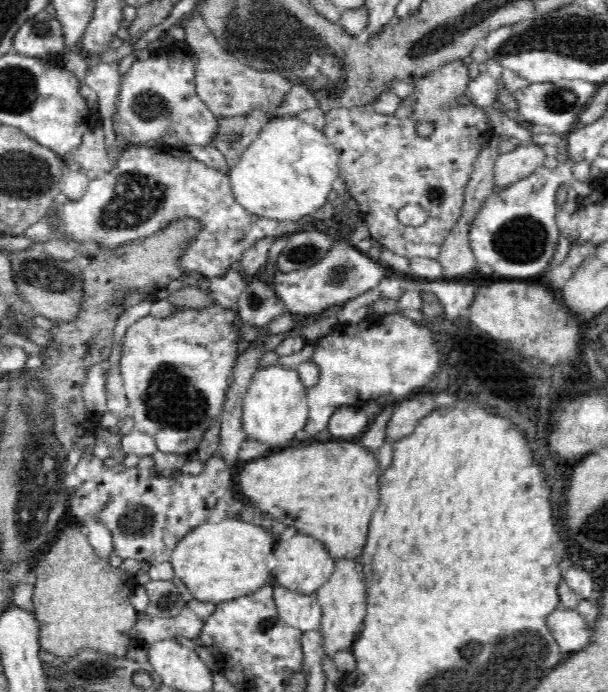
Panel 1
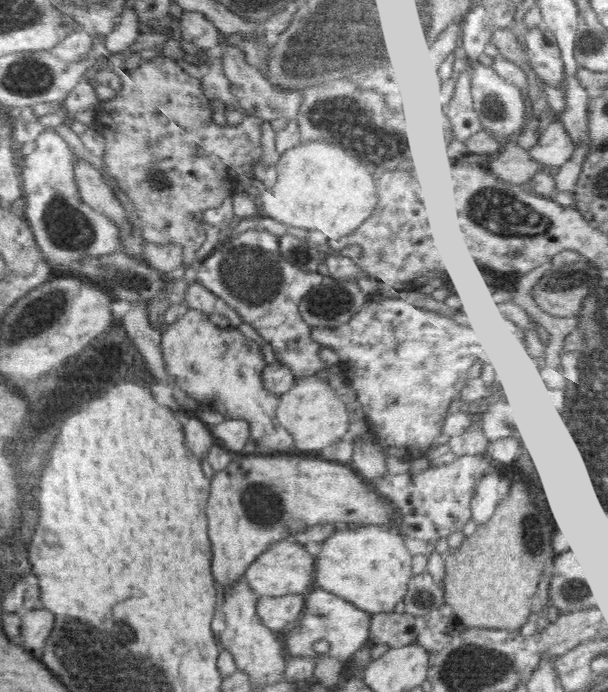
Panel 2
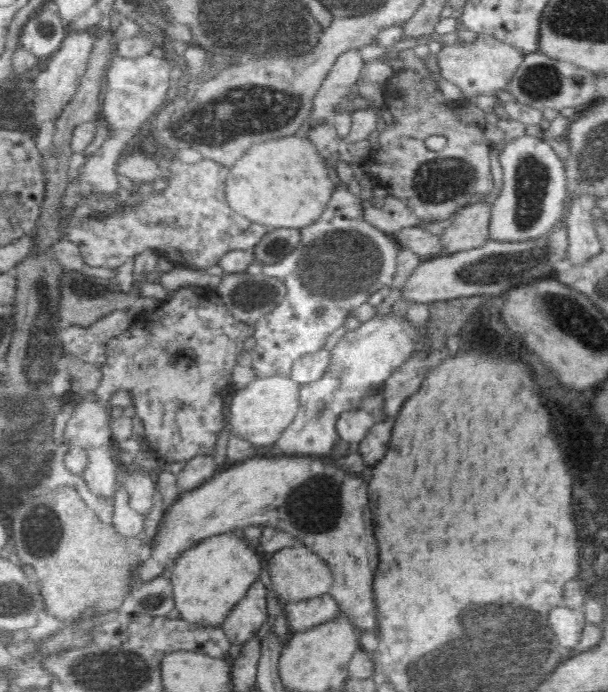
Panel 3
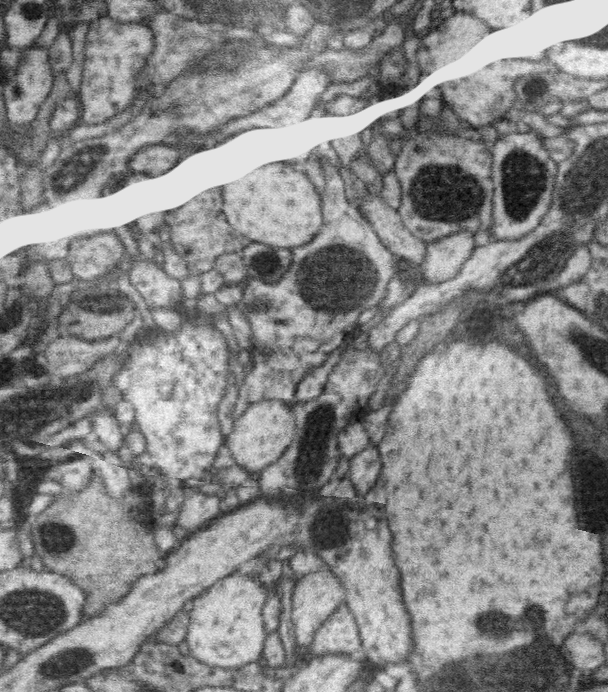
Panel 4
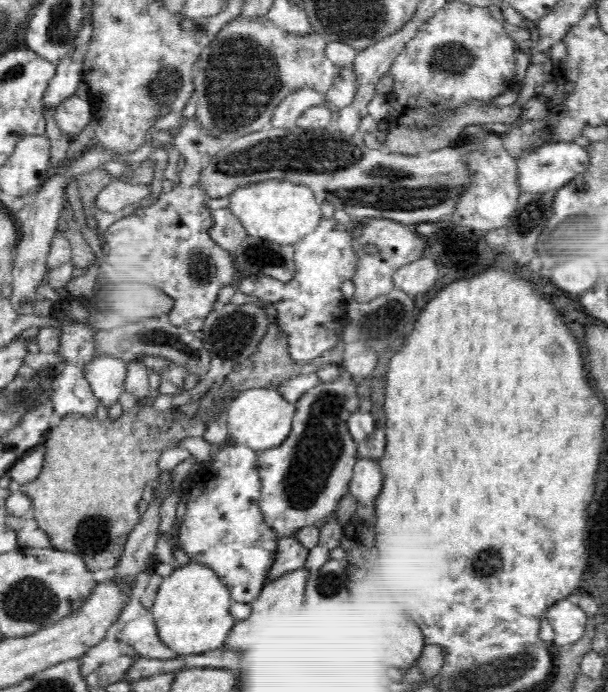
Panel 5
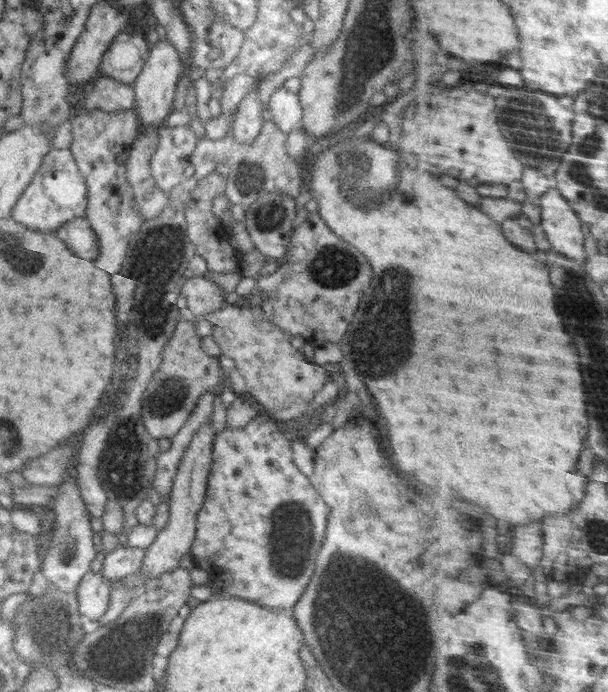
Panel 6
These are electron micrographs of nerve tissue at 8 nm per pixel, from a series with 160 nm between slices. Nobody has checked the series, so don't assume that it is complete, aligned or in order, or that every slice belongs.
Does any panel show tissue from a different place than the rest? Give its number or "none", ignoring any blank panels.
6

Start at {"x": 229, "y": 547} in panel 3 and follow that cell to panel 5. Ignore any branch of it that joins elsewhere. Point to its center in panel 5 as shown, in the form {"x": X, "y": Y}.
{"x": 191, "y": 611}

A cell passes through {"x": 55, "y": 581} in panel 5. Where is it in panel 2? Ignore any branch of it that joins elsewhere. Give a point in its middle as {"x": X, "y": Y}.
{"x": 577, "y": 583}

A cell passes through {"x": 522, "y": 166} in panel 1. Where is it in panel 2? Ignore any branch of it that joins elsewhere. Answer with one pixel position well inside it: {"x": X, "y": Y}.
{"x": 89, "y": 183}

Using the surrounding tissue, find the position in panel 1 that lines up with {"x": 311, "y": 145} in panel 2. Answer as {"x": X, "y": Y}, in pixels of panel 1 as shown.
{"x": 295, "y": 133}

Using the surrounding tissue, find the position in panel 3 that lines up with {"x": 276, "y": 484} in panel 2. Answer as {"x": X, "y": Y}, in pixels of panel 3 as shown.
{"x": 303, "y": 478}

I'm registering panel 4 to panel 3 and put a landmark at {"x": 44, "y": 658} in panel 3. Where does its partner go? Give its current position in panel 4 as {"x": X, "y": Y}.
{"x": 59, "y": 670}

